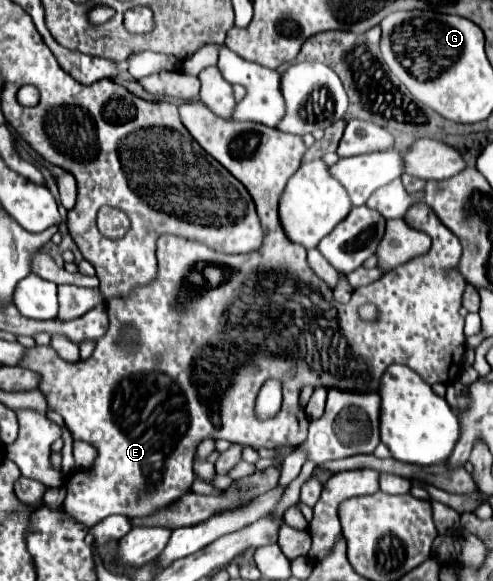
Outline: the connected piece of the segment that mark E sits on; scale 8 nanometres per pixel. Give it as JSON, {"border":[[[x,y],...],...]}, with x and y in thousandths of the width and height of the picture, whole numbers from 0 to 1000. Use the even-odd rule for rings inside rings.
{"border":[[[408,172],[367,179],[363,203],[404,251],[501,320],[525,358],[525,375],[538,382],[538,417],[521,434],[469,441],[391,413],[331,403],[316,417],[318,482],[298,496],[282,496],[266,513],[229,513],[217,520],[221,565],[217,575],[197,585],[185,616],[144,627],[128,623],[103,596],[55,602],[55,616],[47,616],[43,630],[59,630],[59,637],[83,644],[79,668],[95,682],[99,699],[128,716],[148,754],[185,761],[197,775],[197,788],[176,809],[152,809],[140,826],[132,823],[136,857],[128,878],[176,909],[189,909],[229,885],[294,892],[314,878],[367,861],[387,847],[387,833],[396,830],[391,788],[404,761],[420,754],[452,754],[509,771],[602,771],[623,747],[623,730],[615,713],[606,719],[602,699],[606,675],[623,661],[744,678],[769,671],[773,647],[793,627],[834,630],[866,661],[923,657],[939,627],[943,551],[931,534],[939,527],[947,482],[927,465],[935,451],[935,420],[923,403],[866,361],[866,355],[834,355],[822,379],[834,392],[874,406],[874,430],[862,441],[789,465],[765,485],[724,496],[720,523],[684,523],[667,489],[659,489],[623,454],[623,430],[582,410],[562,365],[574,324],[611,286],[619,265],[611,234],[574,231],[562,220],[521,210],[452,207]],[[416,458],[448,461],[452,475],[440,496],[420,492]],[[740,520],[757,520],[769,530],[769,551],[757,558],[732,554],[724,540],[724,530]],[[258,558],[278,568],[274,606],[249,606],[241,599],[245,561]],[[542,651],[574,657],[574,699],[558,719],[529,726],[517,719],[513,702],[521,675]]]}

